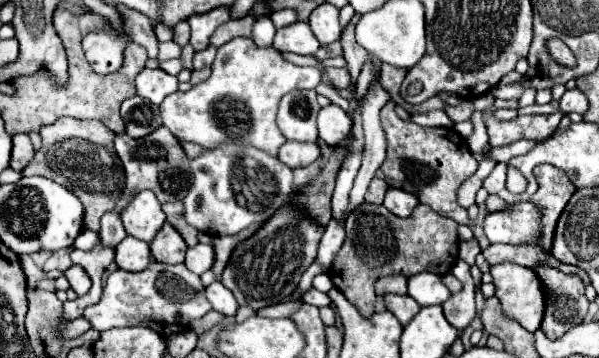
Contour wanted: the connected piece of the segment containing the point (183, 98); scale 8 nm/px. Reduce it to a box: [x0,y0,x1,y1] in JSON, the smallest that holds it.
[160,38,322,156]

